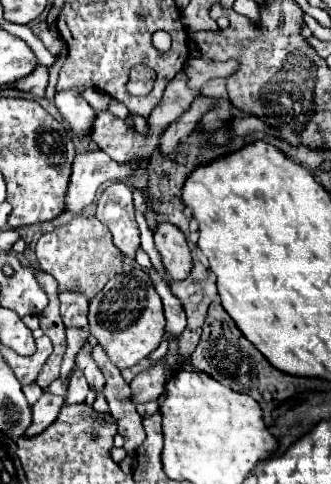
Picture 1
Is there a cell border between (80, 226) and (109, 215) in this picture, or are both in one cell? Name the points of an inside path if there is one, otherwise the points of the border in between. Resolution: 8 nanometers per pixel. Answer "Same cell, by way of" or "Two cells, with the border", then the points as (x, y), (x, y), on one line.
Two cells, with the border (95, 216), (103, 225), (109, 228), (113, 243), (125, 257)

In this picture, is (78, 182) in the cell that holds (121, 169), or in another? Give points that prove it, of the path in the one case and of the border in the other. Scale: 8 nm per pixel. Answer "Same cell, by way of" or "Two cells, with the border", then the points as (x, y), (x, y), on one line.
Same cell, by way of (79, 182)

